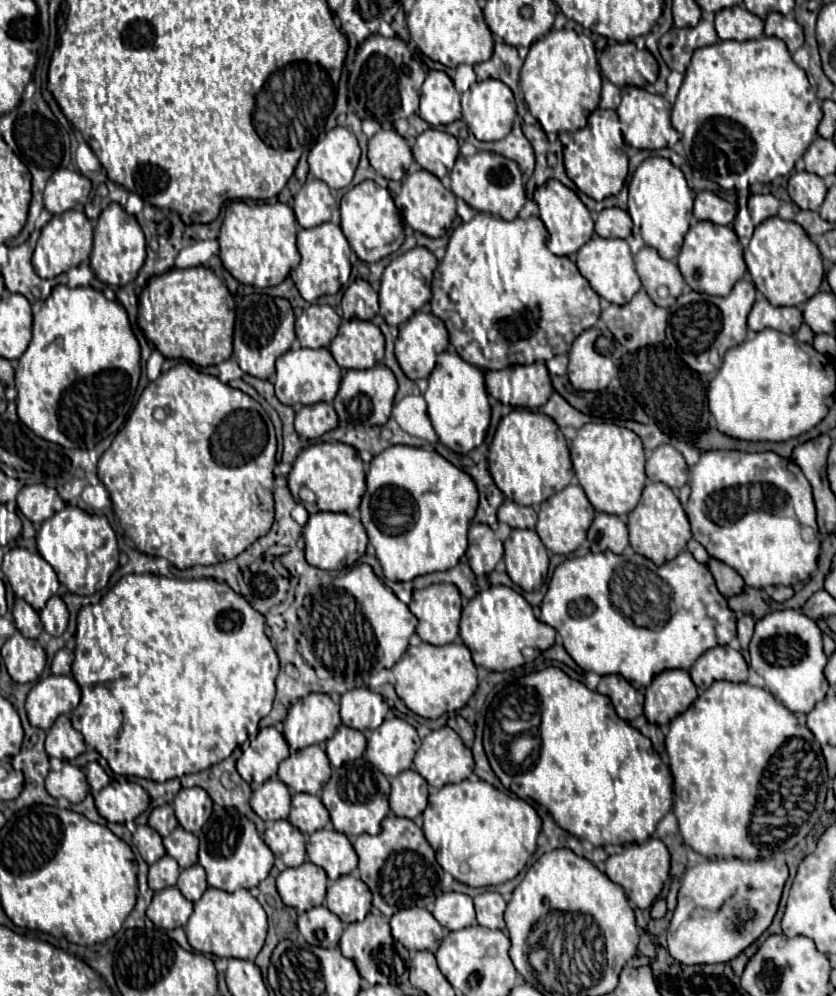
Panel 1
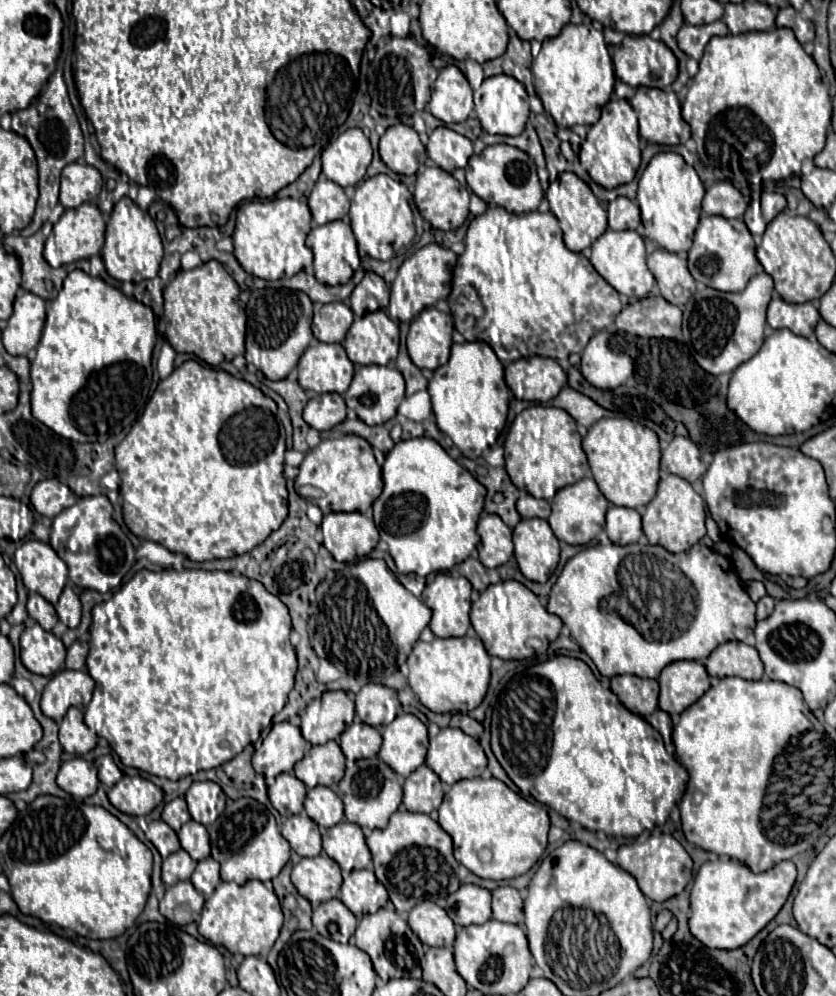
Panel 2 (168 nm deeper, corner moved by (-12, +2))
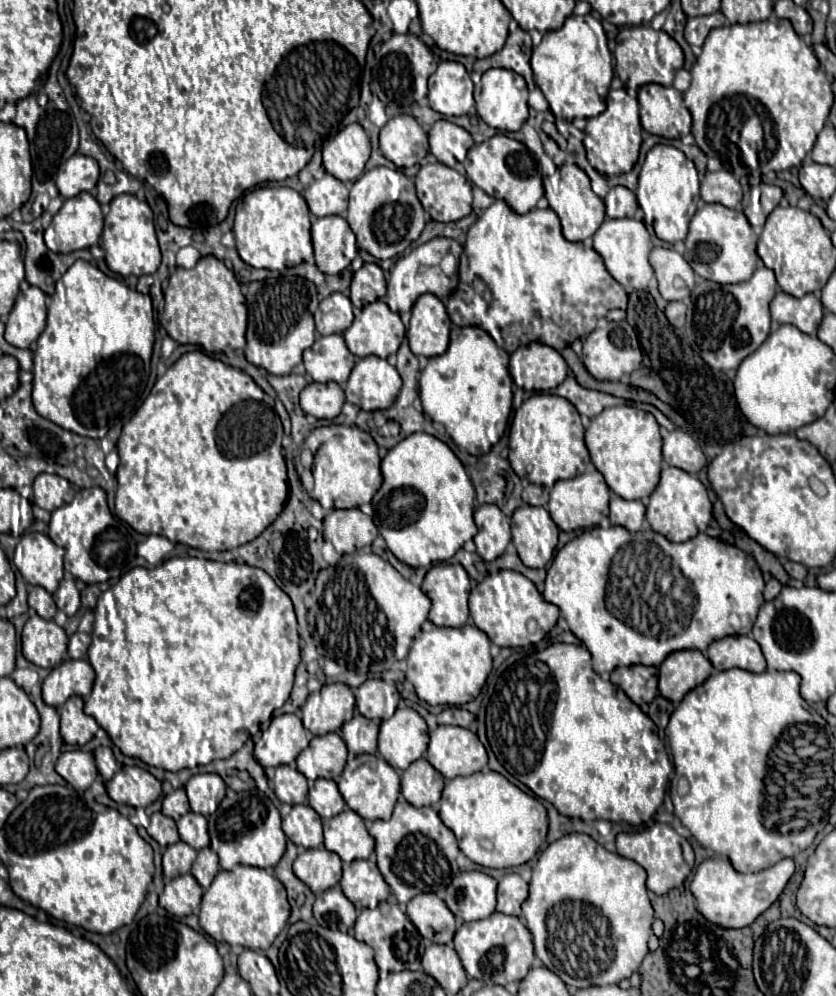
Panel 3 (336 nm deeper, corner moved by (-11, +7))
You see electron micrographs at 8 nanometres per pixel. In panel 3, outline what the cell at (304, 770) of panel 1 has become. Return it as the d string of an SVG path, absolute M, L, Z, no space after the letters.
M337 733L313 737L309 747L297 757L297 769L309 779L337 779L345 767L347 747Z

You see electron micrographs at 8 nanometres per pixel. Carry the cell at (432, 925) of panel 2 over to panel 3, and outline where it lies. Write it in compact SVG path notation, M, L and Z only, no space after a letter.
M421 893L407 903L407 917L417 931L433 941L451 945L455 935L455 917L435 893Z

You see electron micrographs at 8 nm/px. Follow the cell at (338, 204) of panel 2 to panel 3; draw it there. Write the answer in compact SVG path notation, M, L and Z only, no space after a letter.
M325 173L321 179L309 185L303 197L315 217L343 215L348 208L349 189L345 183Z

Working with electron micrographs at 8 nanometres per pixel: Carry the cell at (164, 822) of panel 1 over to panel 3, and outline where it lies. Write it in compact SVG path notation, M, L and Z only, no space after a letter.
M175 789L173 793L169 793L165 799L163 799L163 809L161 809L167 817L171 819L179 819L183 817L185 813L189 813L189 801L187 801L187 795L185 795L185 789Z

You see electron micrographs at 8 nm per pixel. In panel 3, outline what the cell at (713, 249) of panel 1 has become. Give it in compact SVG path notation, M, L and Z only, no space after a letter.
M703 205L691 219L689 235L685 239L685 261L691 269L715 283L743 283L749 281L757 267L757 235L753 233L743 211L727 209L723 205Z

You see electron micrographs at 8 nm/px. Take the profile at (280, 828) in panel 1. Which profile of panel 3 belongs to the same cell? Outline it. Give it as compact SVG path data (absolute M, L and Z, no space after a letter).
M305 803L293 805L291 813L283 819L283 831L297 847L317 849L323 843L321 817Z

